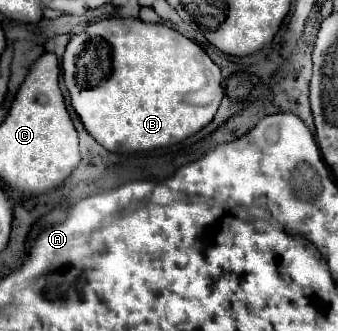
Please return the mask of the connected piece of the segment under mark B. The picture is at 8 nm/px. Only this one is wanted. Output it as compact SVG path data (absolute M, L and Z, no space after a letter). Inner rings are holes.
M103 19L89 25L85 33L71 37L61 65L71 105L85 131L111 153L127 155L177 145L209 125L223 99L221 71L197 43L165 25L151 25L139 19ZM87 59L103 59L103 63L111 67L95 87L83 87L83 83L79 83L79 63L87 63Z

